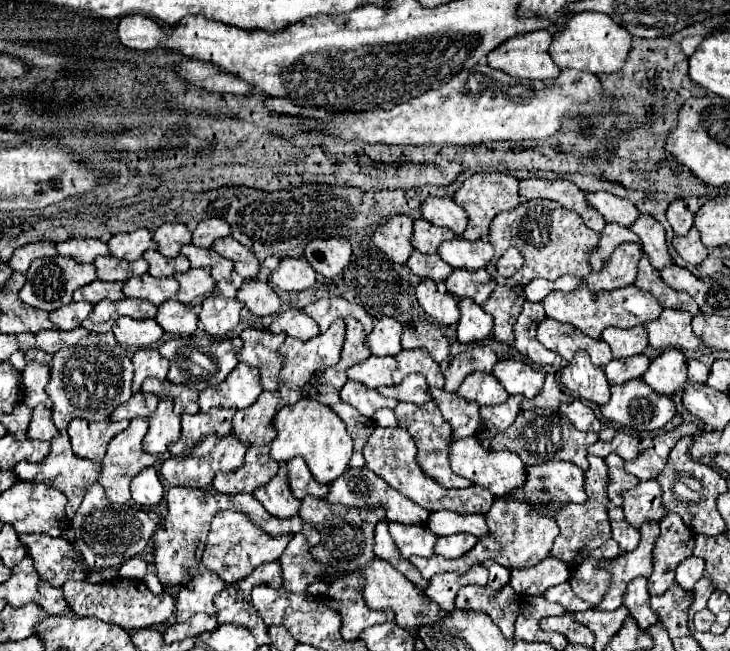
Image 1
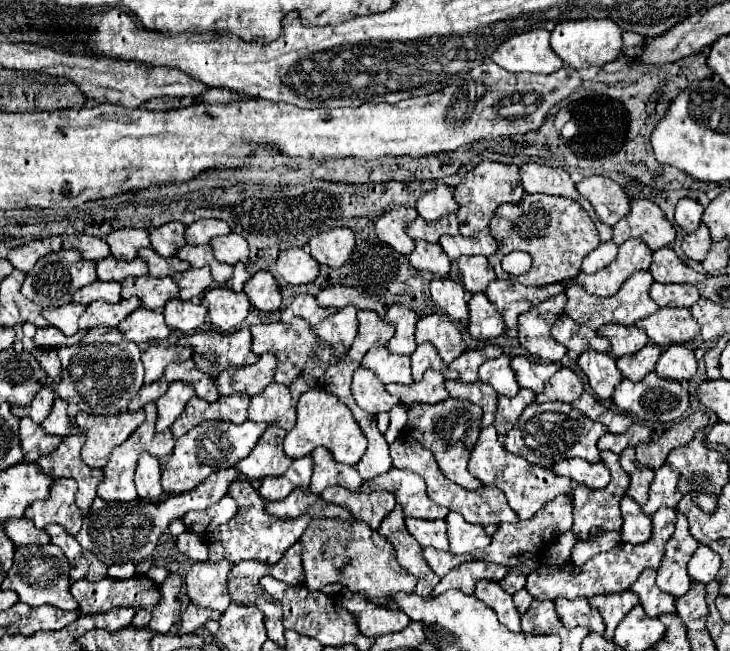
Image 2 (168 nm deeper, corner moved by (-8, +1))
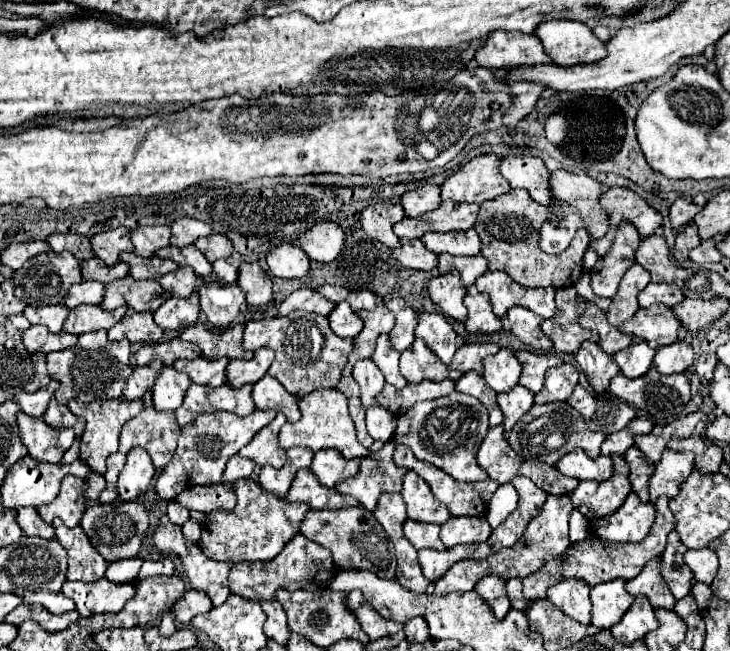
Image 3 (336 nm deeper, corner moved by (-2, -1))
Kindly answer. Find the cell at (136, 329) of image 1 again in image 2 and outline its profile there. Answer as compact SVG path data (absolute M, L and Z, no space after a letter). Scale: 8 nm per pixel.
M140 307L140 309L136 309L136 313L128 315L120 323L118 329L124 335L124 339L128 339L132 343L166 339L170 335L170 327L164 323L164 315L144 309L144 307Z

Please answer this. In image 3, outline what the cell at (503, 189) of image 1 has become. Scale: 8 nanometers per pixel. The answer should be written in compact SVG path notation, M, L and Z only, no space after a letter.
M478 155L460 167L456 173L448 175L440 185L440 197L446 201L464 203L484 203L498 195L510 191L510 185L500 173L500 157Z

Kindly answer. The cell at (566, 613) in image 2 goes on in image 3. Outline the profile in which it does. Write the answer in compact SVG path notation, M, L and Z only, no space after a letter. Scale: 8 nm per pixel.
M564 579L548 589L548 601L560 607L568 617L590 623L590 585L582 583L582 579Z

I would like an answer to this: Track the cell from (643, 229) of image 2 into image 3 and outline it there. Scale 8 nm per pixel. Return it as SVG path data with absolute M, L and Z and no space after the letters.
M618 185L608 187L602 193L600 203L602 203L602 209L610 217L610 225L608 225L608 233L602 239L592 243L598 257L604 257L606 251L610 249L610 245L614 241L614 233L622 219L628 219L630 223L634 223L640 237L654 235L662 227L662 215L654 207L650 207L638 193L634 193L626 187L618 187Z

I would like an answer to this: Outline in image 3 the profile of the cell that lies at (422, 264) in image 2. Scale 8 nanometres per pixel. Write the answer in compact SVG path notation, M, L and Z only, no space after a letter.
M402 239L402 245L396 247L394 259L408 269L420 269L420 271L432 271L436 269L438 257L436 253L432 253L430 249L424 247L424 243L420 239Z

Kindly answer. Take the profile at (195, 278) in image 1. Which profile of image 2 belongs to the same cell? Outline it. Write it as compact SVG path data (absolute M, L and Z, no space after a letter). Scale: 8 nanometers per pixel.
M208 267L202 269L188 269L184 273L174 273L172 279L180 287L180 299L192 301L192 299L202 299L202 295L212 287L212 275Z

